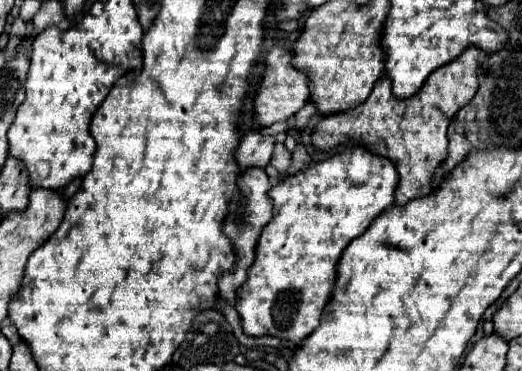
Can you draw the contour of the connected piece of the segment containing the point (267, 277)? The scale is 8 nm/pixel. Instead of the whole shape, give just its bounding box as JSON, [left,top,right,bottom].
[235,147,399,345]

